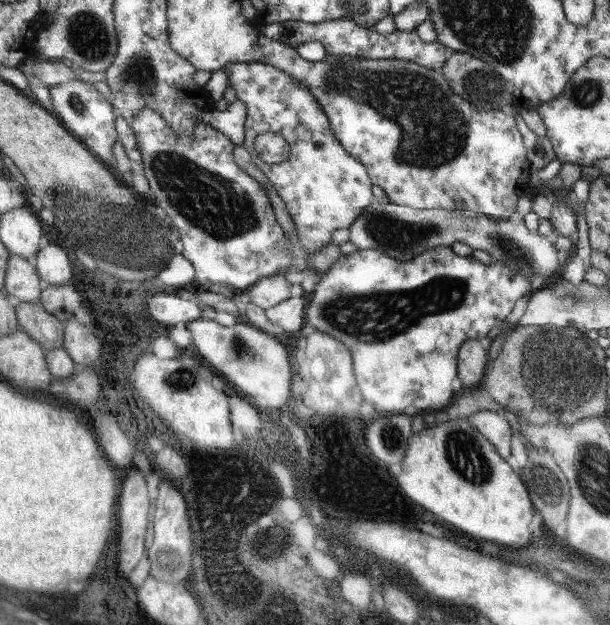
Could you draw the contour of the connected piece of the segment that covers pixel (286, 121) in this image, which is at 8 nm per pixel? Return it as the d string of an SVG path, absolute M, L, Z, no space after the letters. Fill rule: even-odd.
M239 63L225 66L228 74L228 86L235 89L235 96L246 108L246 119L244 122L245 136L243 146L251 153L253 164L267 177L272 184L273 190L283 199L286 210L291 215L295 230L288 235L288 250L292 256L292 264L285 270L306 270L308 268L308 257L332 242L332 235L341 228L349 228L363 214L364 209L370 207L374 202L372 193L373 180L368 169L361 164L355 156L351 156L344 145L340 143L339 137L332 131L331 121L327 113L320 106L319 101L312 95L311 89L299 80L289 77L280 69L269 64ZM261 135L283 136L291 145L291 155L288 160L279 164L267 164L257 154L254 144L257 137Z

